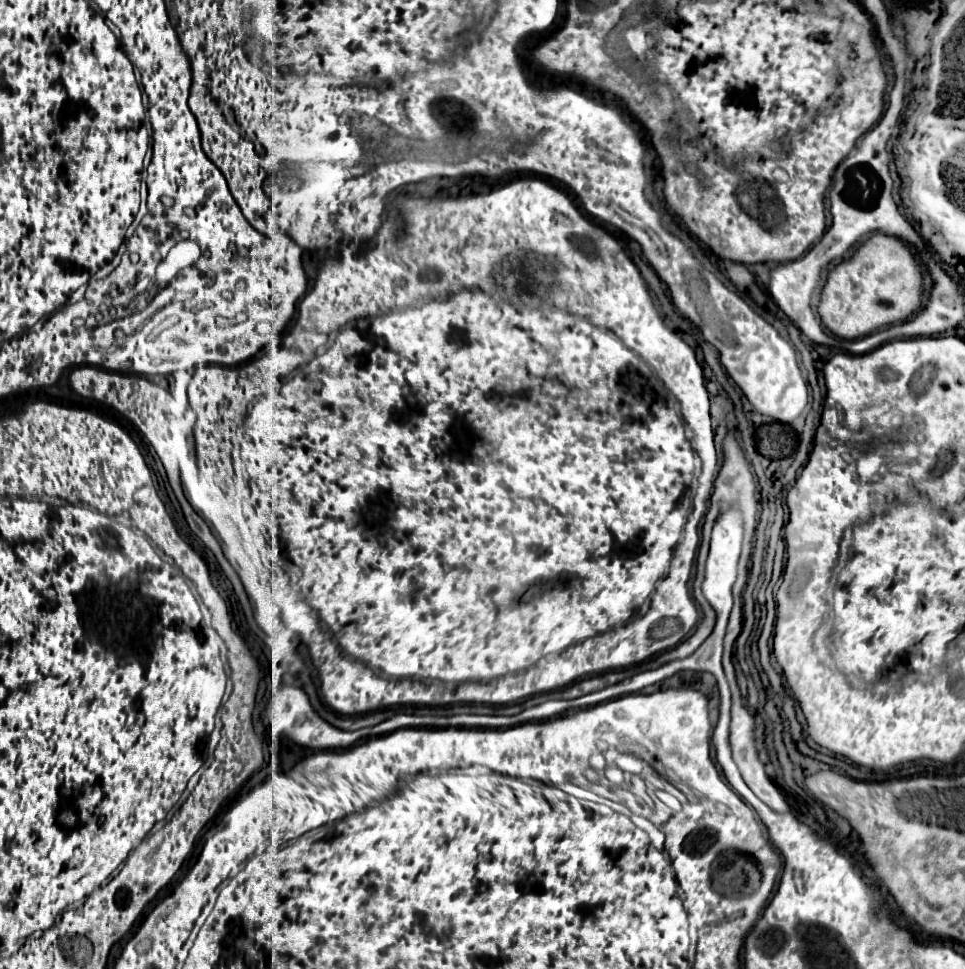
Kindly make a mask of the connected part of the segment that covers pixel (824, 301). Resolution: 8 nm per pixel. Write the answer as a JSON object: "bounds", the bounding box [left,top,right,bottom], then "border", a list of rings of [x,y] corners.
{"bounds":[821,233,921,339],"border":[[[875,233],[849,261],[829,273],[827,285],[821,291],[821,321],[843,339],[859,339],[883,325],[905,321],[919,309],[921,281],[921,265],[915,253],[903,241]]]}

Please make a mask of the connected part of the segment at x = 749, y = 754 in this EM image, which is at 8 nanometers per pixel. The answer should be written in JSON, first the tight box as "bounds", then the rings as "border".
{"bounds":[731,721,789,811],"border":[[[731,721],[731,747],[733,759],[743,775],[747,787],[775,811],[787,811],[789,805],[767,777],[765,767],[755,747],[755,721]]]}

